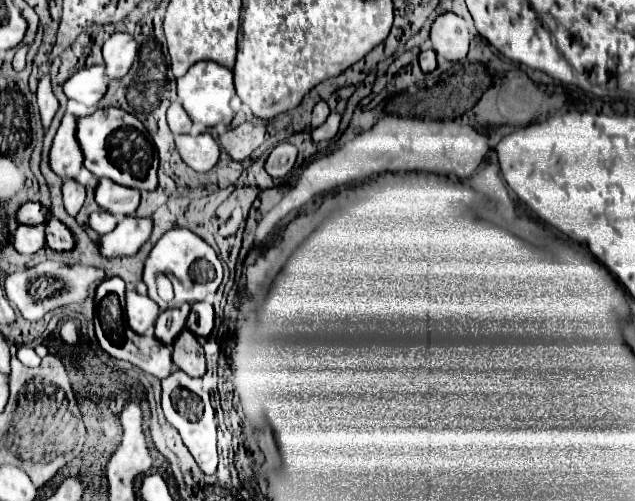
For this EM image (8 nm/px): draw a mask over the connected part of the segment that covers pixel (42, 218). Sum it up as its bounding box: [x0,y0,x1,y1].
[18,203,50,225]

